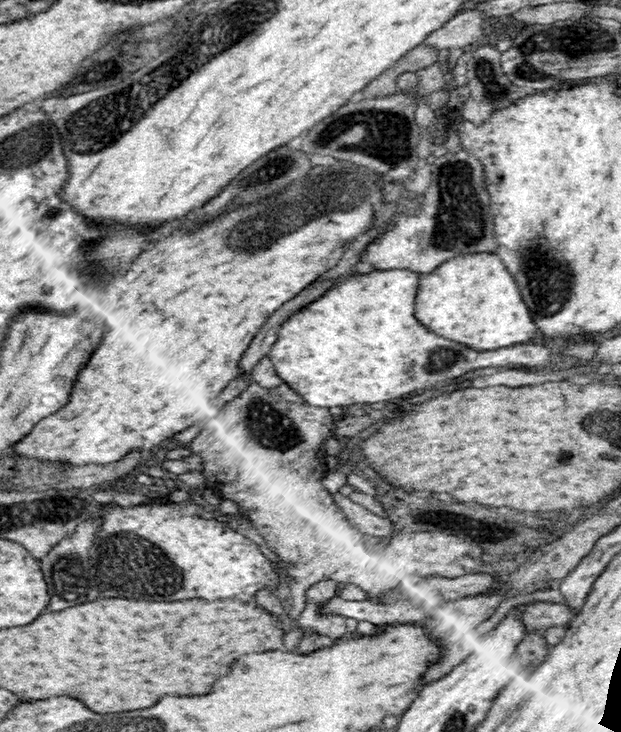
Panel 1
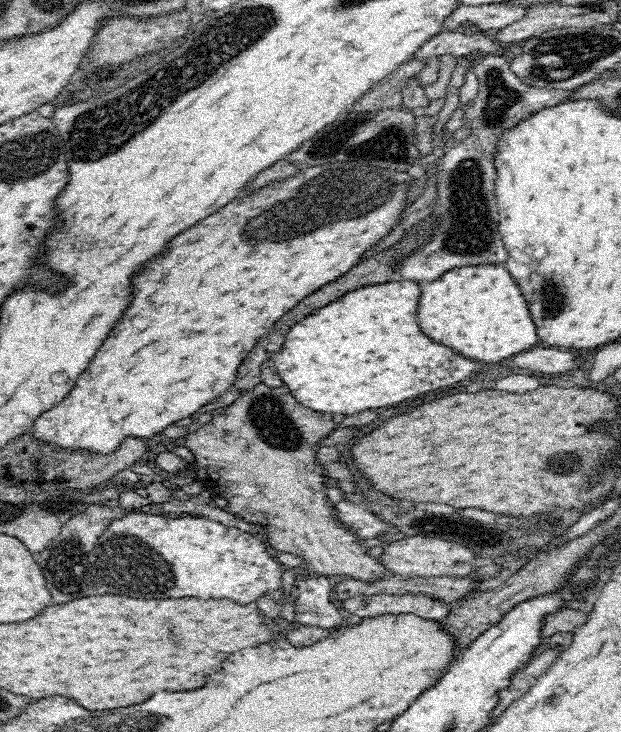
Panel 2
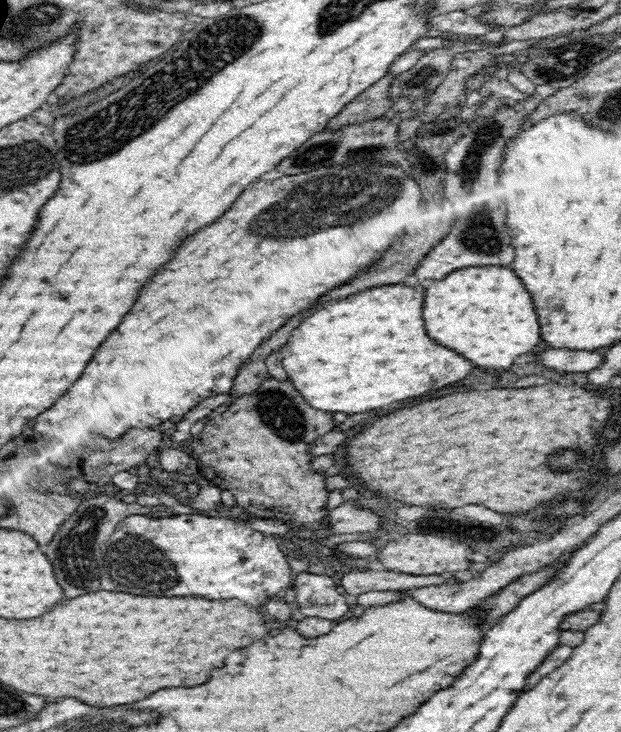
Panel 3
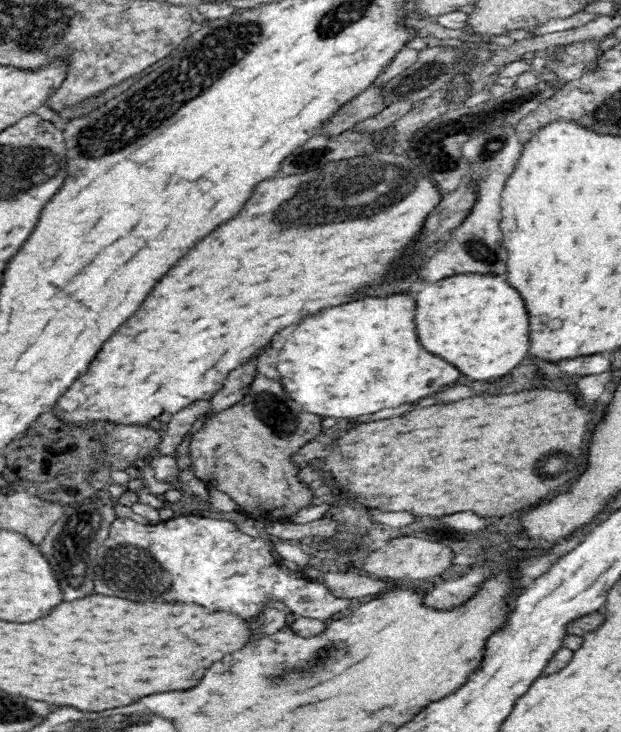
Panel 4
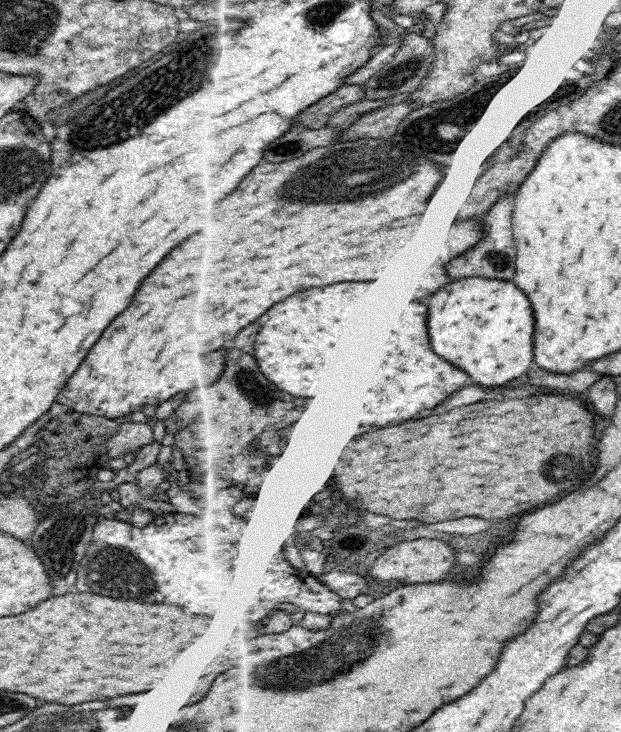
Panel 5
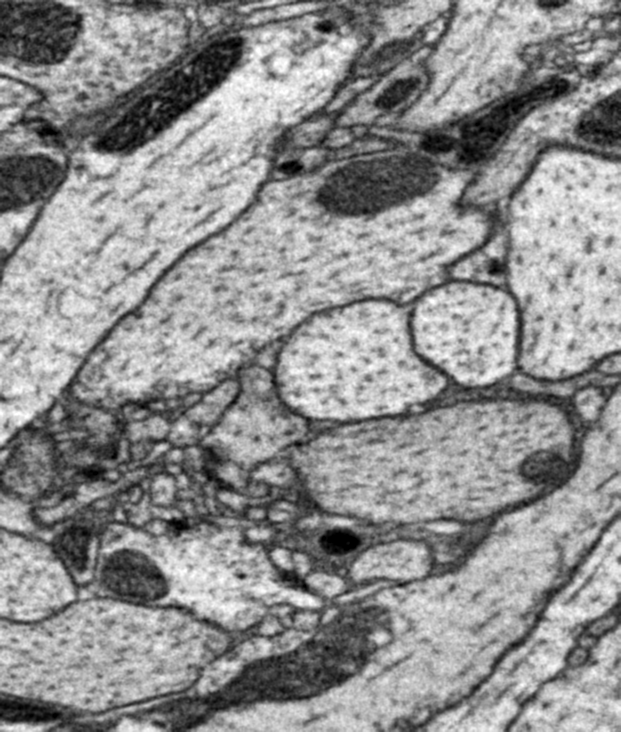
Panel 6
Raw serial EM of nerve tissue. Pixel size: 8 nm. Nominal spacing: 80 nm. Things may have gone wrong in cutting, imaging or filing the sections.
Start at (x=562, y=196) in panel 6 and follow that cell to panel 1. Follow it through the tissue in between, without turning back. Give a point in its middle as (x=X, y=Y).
(x=591, y=192)

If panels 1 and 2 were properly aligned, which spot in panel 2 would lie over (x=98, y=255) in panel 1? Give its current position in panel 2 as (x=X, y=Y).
(x=102, y=258)

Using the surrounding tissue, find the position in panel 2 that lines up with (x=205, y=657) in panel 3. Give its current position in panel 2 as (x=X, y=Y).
(x=199, y=661)

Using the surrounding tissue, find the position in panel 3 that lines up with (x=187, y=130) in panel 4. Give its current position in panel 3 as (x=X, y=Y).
(x=181, y=134)

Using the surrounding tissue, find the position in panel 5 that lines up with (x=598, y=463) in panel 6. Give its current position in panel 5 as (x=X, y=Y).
(x=612, y=465)

